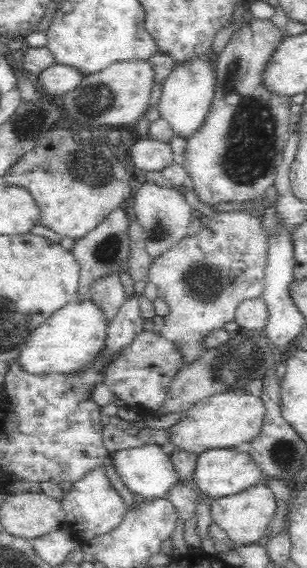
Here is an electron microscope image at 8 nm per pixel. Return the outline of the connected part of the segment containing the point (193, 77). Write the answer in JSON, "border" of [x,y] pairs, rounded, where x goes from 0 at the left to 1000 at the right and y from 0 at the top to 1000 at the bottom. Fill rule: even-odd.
{"border":[[[681,88],[593,111],[573,109],[550,134],[528,144],[528,167],[511,192],[567,236],[603,243],[603,248],[616,248],[655,231],[684,201],[704,162],[707,106],[713,99]]]}

